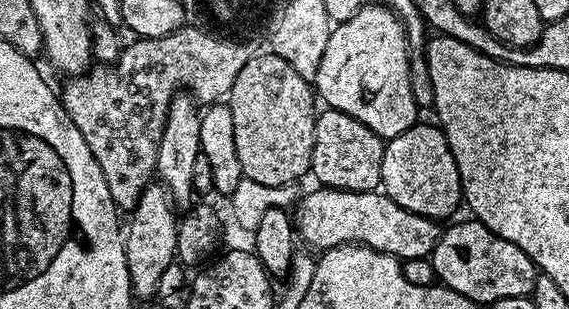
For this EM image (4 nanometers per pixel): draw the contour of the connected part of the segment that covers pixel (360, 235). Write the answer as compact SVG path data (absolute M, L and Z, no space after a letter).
M315 187L315 192L307 191L296 205L296 211L292 219L297 232L302 240L307 244L307 249L318 248L325 250L335 248L341 244L363 244L366 248L375 248L381 252L387 252L389 256L403 262L412 258L427 258L434 251L440 235L440 224L437 220L430 220L420 214L412 214L412 210L404 210L392 198L381 191L372 192L345 192L339 188Z

